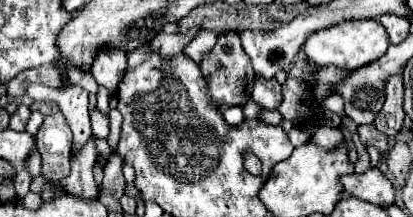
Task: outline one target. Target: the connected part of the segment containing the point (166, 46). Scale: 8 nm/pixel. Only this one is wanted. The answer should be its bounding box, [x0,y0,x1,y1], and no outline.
[150,27,202,55]

